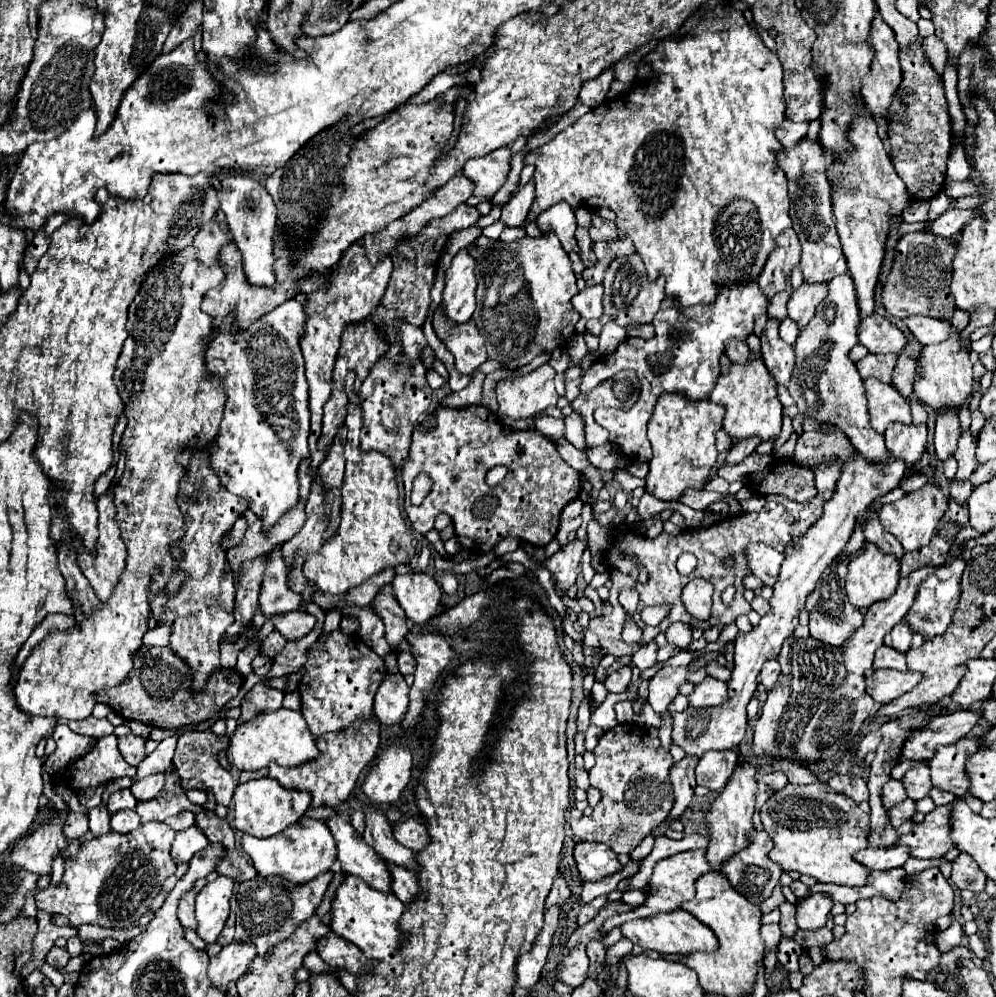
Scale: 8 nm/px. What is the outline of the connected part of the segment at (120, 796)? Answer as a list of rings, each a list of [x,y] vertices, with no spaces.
[[[126,788],[126,790],[112,792],[112,794],[110,794],[110,798],[108,798],[106,808],[108,808],[110,816],[112,816],[112,814],[114,814],[114,812],[118,812],[118,810],[126,810],[126,808],[134,810],[134,808],[136,808],[136,804],[138,804],[138,802],[136,802],[136,798],[132,796],[130,788]]]

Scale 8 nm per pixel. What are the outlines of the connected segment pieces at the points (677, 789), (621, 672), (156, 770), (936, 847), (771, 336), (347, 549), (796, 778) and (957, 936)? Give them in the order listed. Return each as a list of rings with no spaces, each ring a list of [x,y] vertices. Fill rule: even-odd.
[[[686,756],[682,762],[674,764],[670,770],[670,782],[674,786],[674,806],[670,810],[668,822],[680,820],[686,808],[690,806],[690,800],[694,796],[696,780],[694,780],[694,758]]]
[[[626,664],[626,666],[620,666],[616,672],[612,672],[608,676],[604,686],[606,686],[608,692],[618,692],[620,694],[620,692],[624,692],[628,688],[630,680],[632,680],[632,668]]]
[[[178,729],[174,736],[164,738],[158,748],[146,756],[140,764],[138,764],[138,774],[134,776],[134,782],[150,776],[150,774],[166,774],[170,770],[170,764],[172,764],[172,756],[174,756],[174,750],[176,750],[176,744],[178,738],[181,736],[181,731]]]
[[[954,802],[936,806],[926,814],[924,822],[916,824],[906,836],[900,836],[896,844],[908,846],[910,856],[916,858],[942,858],[954,848],[950,844],[950,808],[954,808]]]
[[[768,320],[766,324],[766,330],[762,334],[762,352],[764,352],[764,364],[770,370],[772,378],[778,384],[788,386],[794,370],[794,348],[778,336],[776,320]]]
[[[350,372],[346,376],[346,392],[350,398],[350,406],[348,406],[348,416],[346,416],[346,426],[348,426],[348,438],[346,438],[346,474],[344,474],[344,484],[342,484],[342,522],[340,528],[336,530],[336,534],[332,538],[326,540],[326,544],[322,546],[324,550],[318,554],[310,554],[306,556],[304,562],[304,576],[322,592],[330,592],[330,594],[348,594],[350,588],[364,584],[366,580],[370,580],[374,574],[380,574],[386,568],[394,568],[400,566],[404,562],[410,562],[410,558],[416,554],[416,538],[412,534],[412,530],[406,526],[402,512],[400,512],[400,504],[398,504],[398,484],[396,484],[396,472],[390,464],[390,460],[380,454],[380,452],[364,452],[360,448],[360,430],[362,430],[362,410],[360,410],[360,402],[358,396],[352,392],[352,384],[354,384],[354,374]]]
[[[790,760],[774,762],[772,770],[786,770],[790,784],[814,784],[814,782],[822,782],[814,770],[802,768],[802,766],[794,766]]]
[[[952,913],[949,914],[949,917],[951,919],[950,927],[937,933],[936,936],[936,945],[942,953],[946,953],[959,945],[963,936],[962,925],[957,921]]]

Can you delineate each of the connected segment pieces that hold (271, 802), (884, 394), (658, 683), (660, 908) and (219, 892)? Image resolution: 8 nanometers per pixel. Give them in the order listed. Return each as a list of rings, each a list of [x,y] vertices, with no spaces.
[[[272,778],[250,780],[246,784],[238,784],[238,788],[234,792],[234,810],[236,810],[234,826],[256,838],[268,838],[268,836],[280,834],[290,824],[296,824],[310,808],[310,802],[312,800],[306,792],[286,790]]]
[[[870,378],[866,384],[870,424],[876,432],[884,432],[890,424],[912,424],[910,400],[902,396],[892,384],[884,384],[876,378]]]
[[[708,652],[700,658],[694,658],[688,666],[664,666],[652,680],[648,686],[648,704],[652,706],[652,710],[656,714],[664,714],[668,712],[670,702],[678,696],[680,686],[684,682],[688,682],[688,676],[700,668],[706,668],[708,662],[716,660],[718,652]]]
[[[688,850],[688,852],[680,852],[680,854],[674,854],[670,858],[664,858],[660,860],[656,866],[654,866],[654,874],[650,876],[648,880],[648,888],[650,888],[650,896],[646,898],[643,905],[636,910],[630,912],[616,914],[606,922],[602,927],[602,933],[606,935],[612,928],[620,926],[621,924],[636,920],[654,916],[654,914],[660,914],[660,912],[674,912],[678,910],[686,900],[692,900],[694,898],[694,884],[700,876],[704,876],[706,872],[710,872],[710,864],[706,860],[706,850]]]
[[[218,876],[214,882],[208,882],[196,896],[196,920],[198,936],[210,944],[216,942],[224,922],[228,918],[228,904],[232,896],[234,880],[228,876]]]

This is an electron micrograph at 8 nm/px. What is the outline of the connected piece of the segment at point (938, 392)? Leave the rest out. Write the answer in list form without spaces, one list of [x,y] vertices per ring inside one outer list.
[[[952,332],[946,342],[924,346],[918,360],[922,364],[924,374],[914,384],[914,398],[918,398],[926,408],[932,408],[936,412],[962,410],[966,398],[972,394],[972,362],[968,358],[968,350],[960,346],[958,334]]]

